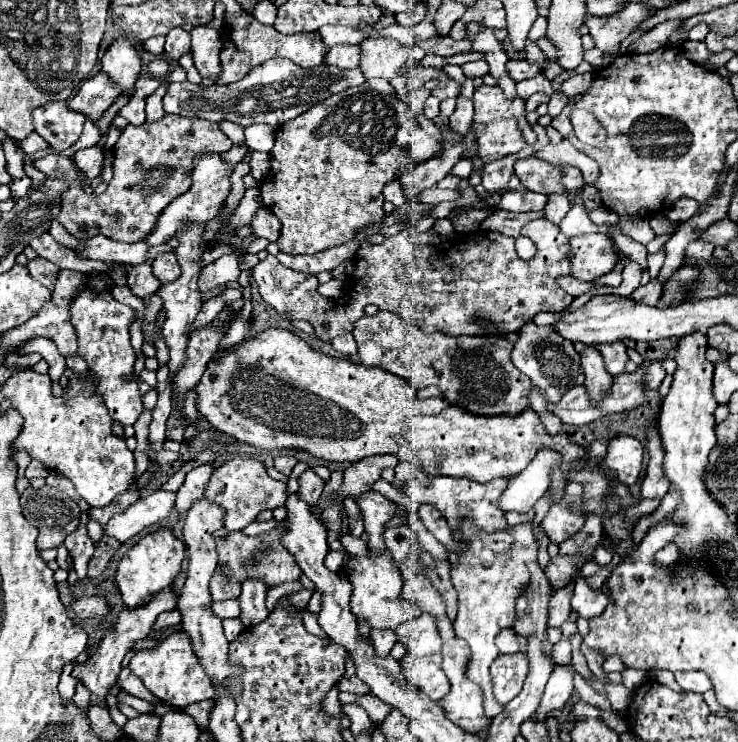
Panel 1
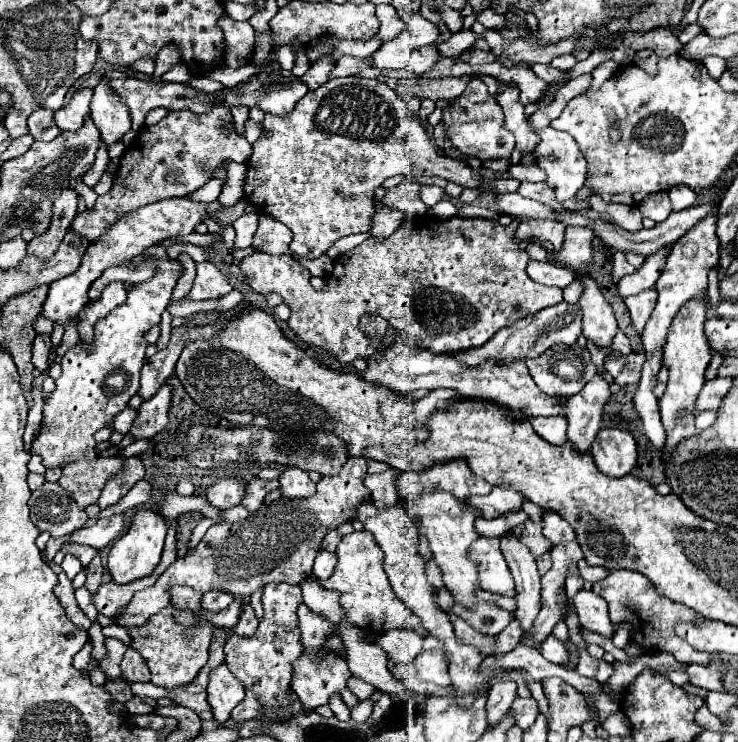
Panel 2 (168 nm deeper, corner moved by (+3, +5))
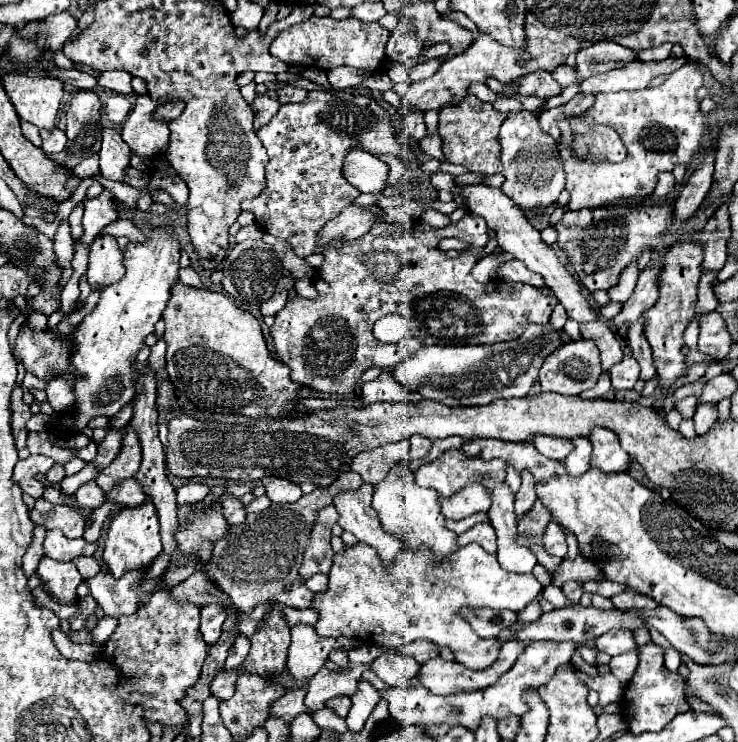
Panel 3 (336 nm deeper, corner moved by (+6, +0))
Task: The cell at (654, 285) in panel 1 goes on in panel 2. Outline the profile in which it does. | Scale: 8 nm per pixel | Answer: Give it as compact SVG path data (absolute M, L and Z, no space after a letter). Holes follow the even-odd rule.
M651 287L651 289L645 289L643 293L637 293L637 295L631 295L631 297L625 297L625 305L631 313L631 321L635 325L635 329L641 333L653 307L657 303L657 291Z

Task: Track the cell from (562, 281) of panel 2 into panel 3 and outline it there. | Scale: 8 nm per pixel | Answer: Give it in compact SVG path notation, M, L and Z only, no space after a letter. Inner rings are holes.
M508 260L508 262L504 262L498 270L496 270L496 276L500 278L500 280L504 280L504 282L522 282L522 284L530 284L530 286L544 286L544 280L542 280L542 276L540 274L536 274L536 272L530 272L526 266L524 266L524 262L520 262L520 260Z

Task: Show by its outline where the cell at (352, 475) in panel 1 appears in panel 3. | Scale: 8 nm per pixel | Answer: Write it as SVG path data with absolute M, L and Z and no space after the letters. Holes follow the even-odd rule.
M344 472L334 484L330 484L328 488L316 488L314 492L302 496L298 502L292 502L292 504L270 504L268 510L260 512L260 514L248 514L246 522L244 524L238 524L238 526L230 526L228 534L218 540L214 544L214 550L212 550L212 560L204 566L204 570L208 572L208 576L216 582L216 586L220 586L220 590L224 590L232 604L240 610L240 612L250 612L254 610L256 606L272 600L272 602L278 602L278 604L284 604L284 606L290 606L290 608L296 608L296 610L304 610L304 608L310 608L312 604L312 598L314 594L308 592L308 588L304 586L304 582L300 580L298 576L298 568L300 568L300 562L302 562L302 554L304 554L304 548L306 548L306 542L308 542L308 534L312 530L312 524L314 524L314 518L316 518L316 512L328 504L332 504L334 496L338 492L344 492L344 490L356 490L358 486L362 484L362 478L354 472Z

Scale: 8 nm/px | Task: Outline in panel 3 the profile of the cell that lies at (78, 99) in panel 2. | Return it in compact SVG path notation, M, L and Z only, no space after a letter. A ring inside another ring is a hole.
M54 128L52 132L40 130L40 136L42 136L42 146L40 146L40 150L42 150L44 154L48 154L48 156L64 150L64 146L66 146L66 134L64 134L60 128Z

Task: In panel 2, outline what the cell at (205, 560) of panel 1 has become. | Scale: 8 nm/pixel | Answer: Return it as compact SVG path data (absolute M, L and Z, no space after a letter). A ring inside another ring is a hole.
M227 663L211 671L211 681L207 685L207 701L213 707L213 717L223 723L229 719L231 709L243 701L243 683L227 669Z

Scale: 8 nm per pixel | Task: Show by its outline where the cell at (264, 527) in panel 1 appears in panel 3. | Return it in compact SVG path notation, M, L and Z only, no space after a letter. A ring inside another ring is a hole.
M132 478L120 482L120 486L116 486L116 490L106 492L106 500L114 502L114 504L120 504L120 506L130 506L130 508L140 506L144 502L144 498L146 498L146 492Z

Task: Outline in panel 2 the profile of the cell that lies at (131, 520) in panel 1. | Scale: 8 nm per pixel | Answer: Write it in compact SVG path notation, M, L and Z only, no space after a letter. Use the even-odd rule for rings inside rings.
M123 513L107 517L107 519L97 519L93 525L75 531L69 537L69 541L81 543L81 545L91 545L95 549L103 549L107 543L111 543L123 531L123 525L125 525Z

